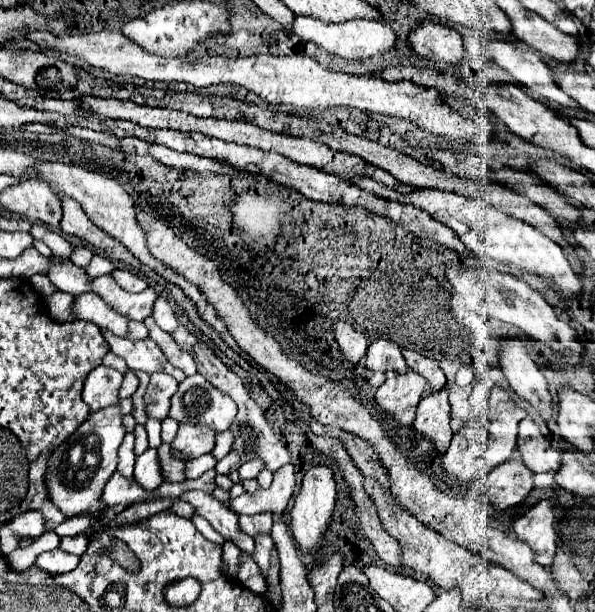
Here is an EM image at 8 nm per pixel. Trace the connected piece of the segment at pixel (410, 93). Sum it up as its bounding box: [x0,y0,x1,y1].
[28,31,492,143]

